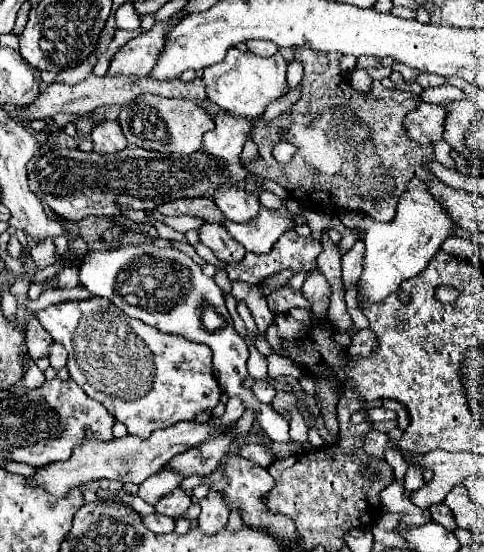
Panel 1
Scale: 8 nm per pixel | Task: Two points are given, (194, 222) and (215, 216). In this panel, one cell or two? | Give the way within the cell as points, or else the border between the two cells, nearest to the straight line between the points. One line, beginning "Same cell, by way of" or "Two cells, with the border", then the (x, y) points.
Two cells, with the border (154, 211), (159, 211), (160, 215), (163, 215), (164, 217), (182, 215), (198, 216), (200, 219), (204, 220), (204, 223)

